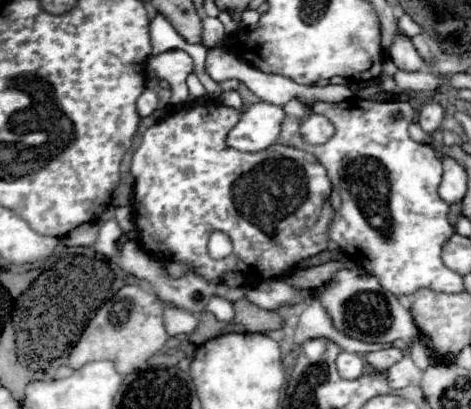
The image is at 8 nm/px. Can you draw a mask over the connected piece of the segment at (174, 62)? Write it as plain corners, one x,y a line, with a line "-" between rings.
179,49
173,51
165,51
157,57
149,57
147,61
149,69
155,71
155,75
163,81
169,83
171,91
173,91
173,99
171,105
183,105
187,101
187,93
185,93
185,79
189,73
193,73
193,59

